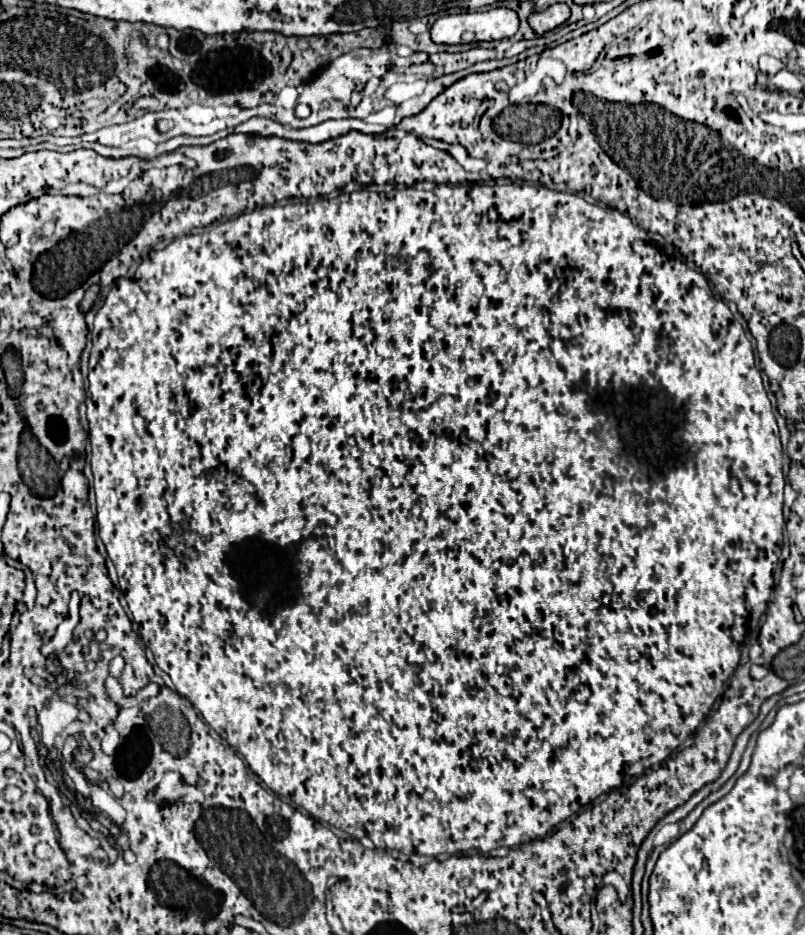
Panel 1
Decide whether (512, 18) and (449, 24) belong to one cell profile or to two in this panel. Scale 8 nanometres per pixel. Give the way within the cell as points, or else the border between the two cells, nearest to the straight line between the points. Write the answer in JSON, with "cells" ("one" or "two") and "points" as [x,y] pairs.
{"cells":"one","points":[[480,21]]}

